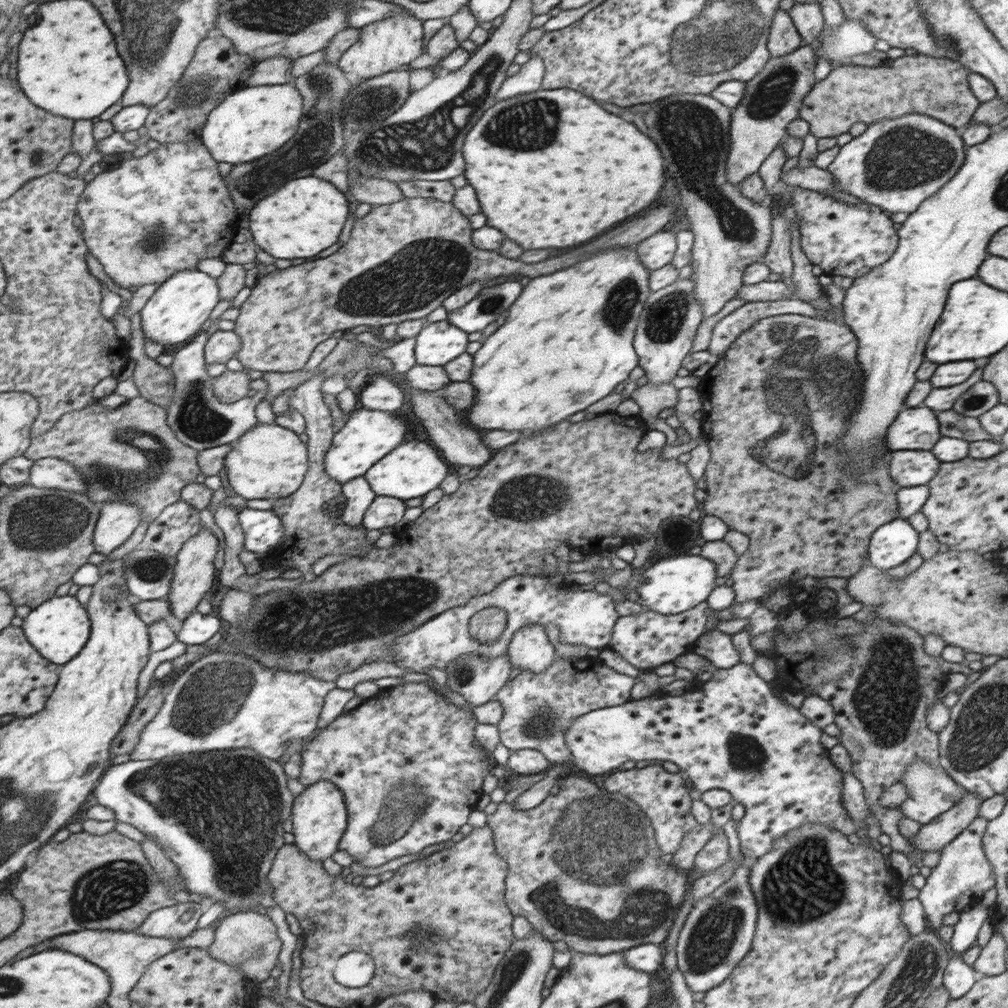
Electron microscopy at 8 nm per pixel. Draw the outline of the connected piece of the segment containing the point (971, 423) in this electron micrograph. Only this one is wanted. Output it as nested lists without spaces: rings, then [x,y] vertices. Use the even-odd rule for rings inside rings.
[[[953,410],[936,412],[936,418],[939,420],[940,436],[963,439],[968,443],[983,439],[990,440],[992,437],[980,427],[976,418],[953,412]]]

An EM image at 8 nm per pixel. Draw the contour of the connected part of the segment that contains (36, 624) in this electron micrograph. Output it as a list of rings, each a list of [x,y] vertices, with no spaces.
[[[69,594],[53,597],[35,607],[23,619],[21,625],[28,641],[46,659],[58,665],[67,664],[76,659],[91,636],[91,620],[88,609],[76,596]]]

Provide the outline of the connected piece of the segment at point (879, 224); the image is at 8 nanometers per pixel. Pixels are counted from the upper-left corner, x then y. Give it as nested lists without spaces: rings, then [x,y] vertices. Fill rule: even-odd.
[[[793,187],[790,192],[791,205],[795,210],[795,217],[799,220],[799,248],[812,265],[818,266],[827,276],[847,276],[847,278],[860,278],[868,274],[873,267],[885,263],[896,250],[897,237],[891,220],[887,215],[881,214],[877,206],[866,204],[847,205],[841,201],[835,201],[831,197],[823,197],[817,191],[805,190]]]

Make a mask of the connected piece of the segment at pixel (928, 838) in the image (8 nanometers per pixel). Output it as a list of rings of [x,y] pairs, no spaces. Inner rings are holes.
[[[966,791],[962,798],[931,822],[921,824],[911,845],[921,852],[940,850],[952,842],[978,815],[982,800],[975,793]]]

